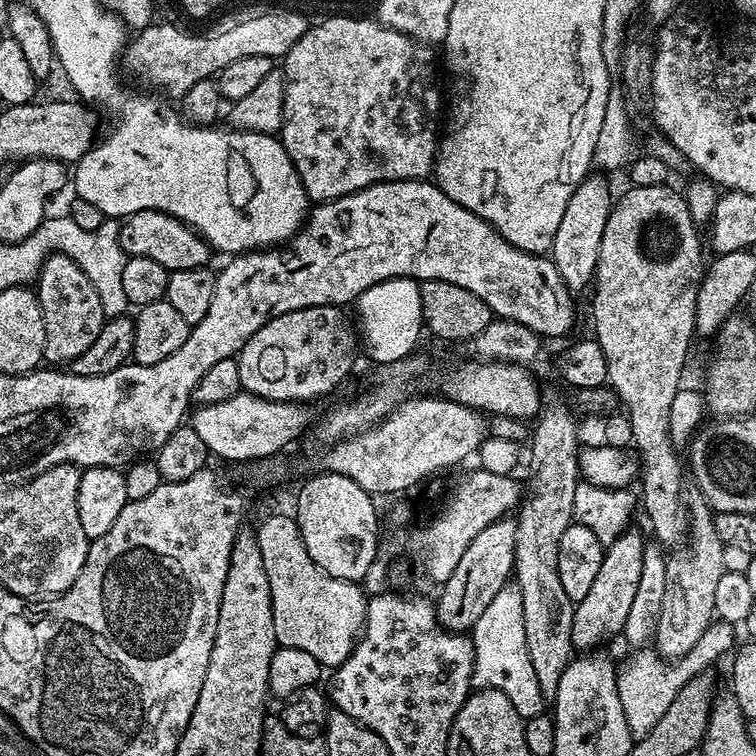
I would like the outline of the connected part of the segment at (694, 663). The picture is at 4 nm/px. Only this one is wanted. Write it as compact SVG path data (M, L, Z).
M716 622L704 631L704 637L679 662L669 662L659 652L645 646L633 651L633 656L624 665L619 665L616 674L618 698L622 698L622 714L626 714L626 726L630 726L633 741L646 738L646 734L654 730L654 725L662 718L662 714L670 710L670 702L674 702L674 694L678 694L685 680L697 675L703 669L700 667L710 663L719 652L733 647L732 632L733 625Z

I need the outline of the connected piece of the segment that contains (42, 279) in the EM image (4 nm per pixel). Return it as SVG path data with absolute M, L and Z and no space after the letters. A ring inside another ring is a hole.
M54 252L47 256L40 267L40 275L34 284L36 297L40 299L42 322L46 326L44 360L52 366L64 366L68 361L94 346L94 338L102 330L105 314L102 310L102 298L94 290L94 282L85 274L78 262L66 258L66 254Z

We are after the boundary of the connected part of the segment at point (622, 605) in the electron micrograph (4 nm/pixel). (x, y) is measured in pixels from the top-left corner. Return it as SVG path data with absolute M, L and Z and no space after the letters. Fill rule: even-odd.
M626 530L612 544L603 549L598 574L586 598L575 601L572 619L572 646L577 653L588 654L599 644L619 637L626 626L626 616L633 604L634 593L641 579L643 550L646 538L640 532Z

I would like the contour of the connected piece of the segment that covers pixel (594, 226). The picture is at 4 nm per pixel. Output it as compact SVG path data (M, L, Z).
M589 174L584 181L570 194L570 202L566 202L566 214L562 214L562 222L554 233L554 242L550 249L550 259L562 274L562 282L573 294L580 294L593 283L598 266L598 258L602 250L602 234L606 230L606 222L612 213L614 195L608 185L607 175Z

